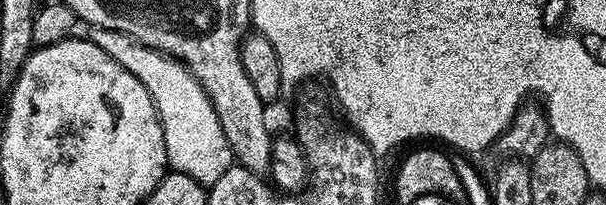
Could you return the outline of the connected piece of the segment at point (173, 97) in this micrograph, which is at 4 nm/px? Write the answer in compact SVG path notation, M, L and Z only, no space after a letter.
M79 18L74 26L73 38L87 39L92 41L92 45L100 45L108 57L124 65L124 69L141 81L144 89L148 89L164 129L164 149L169 170L188 173L188 177L194 177L207 189L224 177L232 165L232 156L224 129L220 129L220 117L216 117L216 109L202 86L194 80L193 73L179 59L162 55L143 43L135 43L124 33L104 29Z

